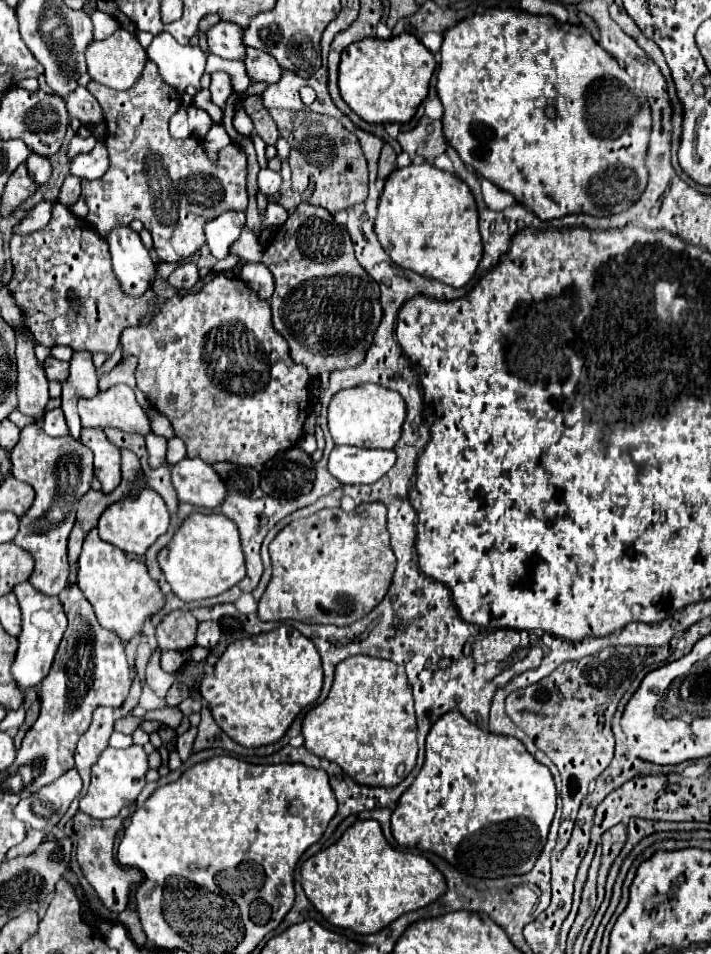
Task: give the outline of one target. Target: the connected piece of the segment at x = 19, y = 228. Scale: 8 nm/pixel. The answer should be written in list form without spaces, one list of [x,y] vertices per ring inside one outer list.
[[[40,202],[36,204],[28,214],[26,218],[22,218],[16,226],[14,226],[14,234],[30,234],[34,230],[40,230],[48,224],[50,220],[50,208],[52,208],[52,202]]]

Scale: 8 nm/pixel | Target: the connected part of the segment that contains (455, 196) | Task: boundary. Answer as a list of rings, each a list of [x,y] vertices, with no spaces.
[[[426,162],[398,168],[386,178],[374,226],[378,242],[396,266],[454,288],[474,276],[482,258],[478,210],[470,188],[458,176]]]

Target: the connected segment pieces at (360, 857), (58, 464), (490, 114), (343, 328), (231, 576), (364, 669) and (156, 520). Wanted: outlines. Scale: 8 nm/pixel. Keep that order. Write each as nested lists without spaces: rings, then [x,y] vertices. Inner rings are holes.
[[[358,820],[336,844],[302,864],[302,888],[330,924],[358,934],[376,934],[402,914],[442,896],[446,880],[424,856],[394,850],[376,820]]]
[[[30,424],[22,428],[20,440],[10,452],[10,462],[12,474],[28,482],[36,492],[30,510],[18,518],[20,528],[12,542],[34,556],[34,570],[28,582],[36,590],[42,590],[42,594],[58,596],[68,584],[66,542],[76,520],[78,498],[90,490],[90,480],[94,478],[92,452],[74,438],[52,438],[36,424]]]
[[[490,8],[484,14],[466,18],[458,22],[454,28],[446,30],[440,56],[442,60],[440,60],[440,70],[438,70],[436,92],[444,106],[442,126],[444,126],[444,136],[448,144],[458,152],[458,156],[468,168],[488,178],[498,188],[510,192],[516,202],[524,204],[540,220],[554,220],[566,214],[580,214],[580,212],[592,214],[592,216],[608,216],[608,214],[628,210],[640,198],[640,194],[646,188],[644,158],[646,158],[646,148],[648,148],[650,128],[652,128],[650,108],[646,104],[646,98],[640,98],[636,94],[634,80],[626,74],[626,70],[620,68],[618,62],[582,26],[562,24],[554,16],[534,16],[520,8]],[[546,106],[554,108],[554,118],[550,120],[544,114]]]
[[[302,202],[288,216],[288,220],[282,226],[278,226],[274,240],[270,242],[270,248],[264,250],[262,260],[274,272],[274,282],[276,282],[276,290],[270,300],[272,324],[278,330],[278,334],[282,334],[282,338],[288,342],[292,360],[296,364],[306,366],[312,376],[358,366],[364,360],[364,354],[370,348],[374,332],[382,320],[382,306],[380,306],[380,288],[356,260],[348,230],[336,224],[326,208]],[[328,280],[332,282],[340,280],[340,284],[328,286],[326,284]]]
[[[190,514],[176,530],[170,544],[160,550],[158,562],[172,592],[184,602],[218,596],[246,576],[238,528],[222,514]]]
[[[350,656],[336,666],[334,684],[328,698],[314,706],[302,724],[304,746],[330,762],[336,762],[346,774],[350,774],[356,782],[364,786],[396,786],[400,784],[414,768],[418,744],[416,744],[416,716],[414,716],[414,700],[408,684],[408,676],[402,666],[370,656]]]
[[[142,490],[142,494],[136,500],[118,500],[110,504],[100,520],[98,520],[98,532],[100,538],[108,544],[136,556],[144,556],[146,550],[156,542],[158,536],[166,534],[170,522],[170,512],[166,508],[166,502],[162,502],[162,496],[154,490]]]

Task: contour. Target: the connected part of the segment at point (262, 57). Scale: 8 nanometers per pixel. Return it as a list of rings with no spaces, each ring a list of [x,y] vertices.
[[[246,48],[244,64],[246,64],[246,72],[248,72],[248,76],[250,76],[252,82],[274,84],[274,82],[280,80],[282,68],[278,66],[278,62],[270,54],[266,54],[262,50]]]

